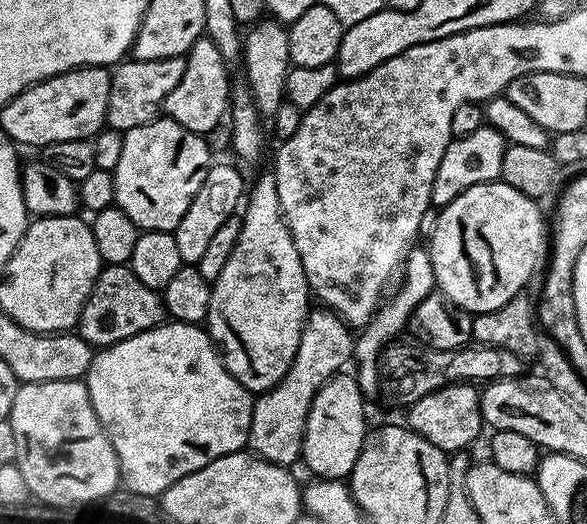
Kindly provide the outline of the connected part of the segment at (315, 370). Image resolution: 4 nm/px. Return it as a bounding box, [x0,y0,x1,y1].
[249,306,356,466]

